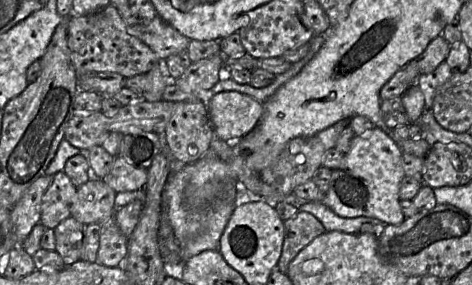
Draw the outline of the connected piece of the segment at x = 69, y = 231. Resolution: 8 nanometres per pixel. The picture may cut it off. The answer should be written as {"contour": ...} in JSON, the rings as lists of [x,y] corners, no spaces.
{"contour":[[[70,216],[53,229],[55,251],[62,257],[65,265],[80,260],[84,227],[83,223]]]}

